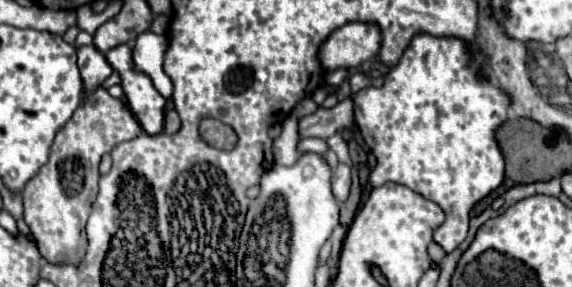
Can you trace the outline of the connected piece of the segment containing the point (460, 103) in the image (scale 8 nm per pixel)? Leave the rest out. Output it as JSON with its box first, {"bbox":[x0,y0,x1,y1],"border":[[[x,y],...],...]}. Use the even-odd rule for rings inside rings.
{"bbox":[352,34,510,254],"border":[[[418,34],[406,48],[400,64],[390,70],[382,88],[368,86],[358,94],[352,94],[356,124],[378,160],[370,174],[372,186],[396,182],[436,202],[446,212],[446,222],[434,232],[434,242],[440,244],[446,254],[456,250],[466,238],[468,214],[474,204],[496,190],[504,178],[504,158],[494,140],[494,130],[506,120],[510,98],[506,92],[494,88],[488,78],[476,78],[478,66],[486,60],[484,54],[470,54],[462,40]]]}

